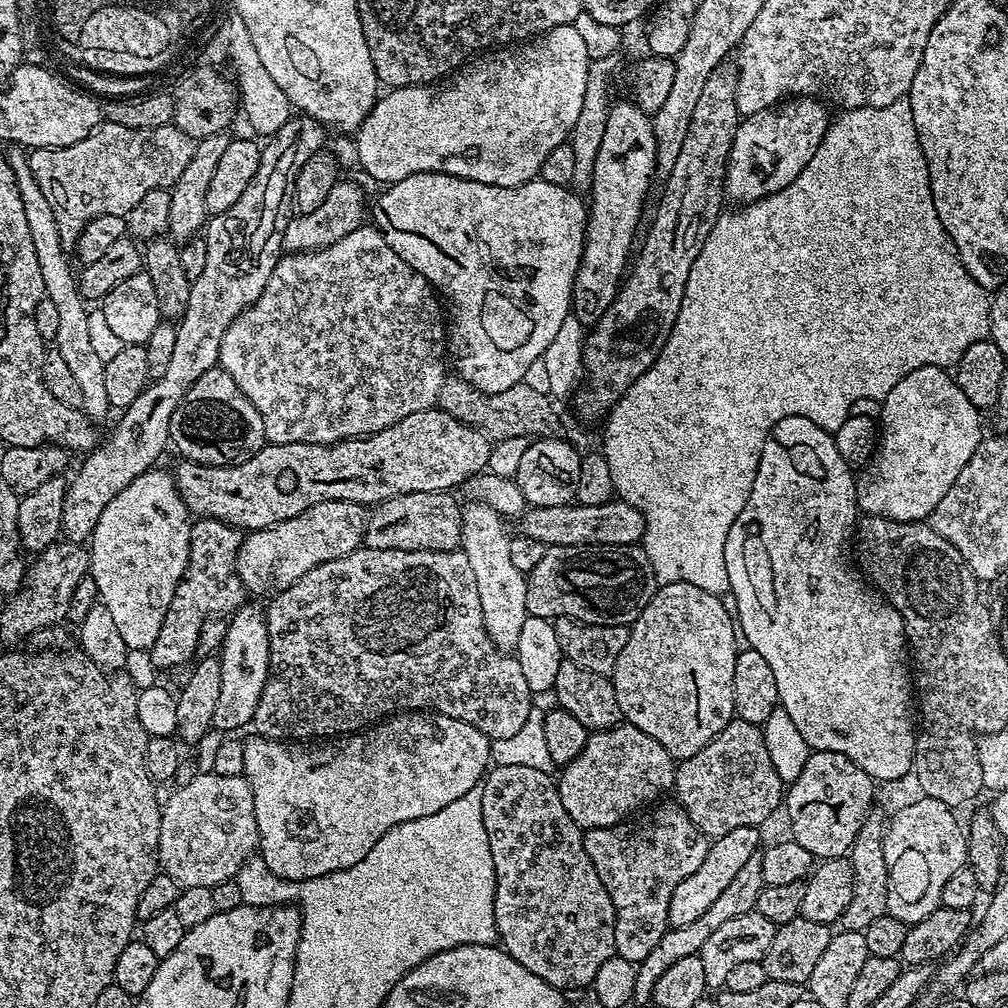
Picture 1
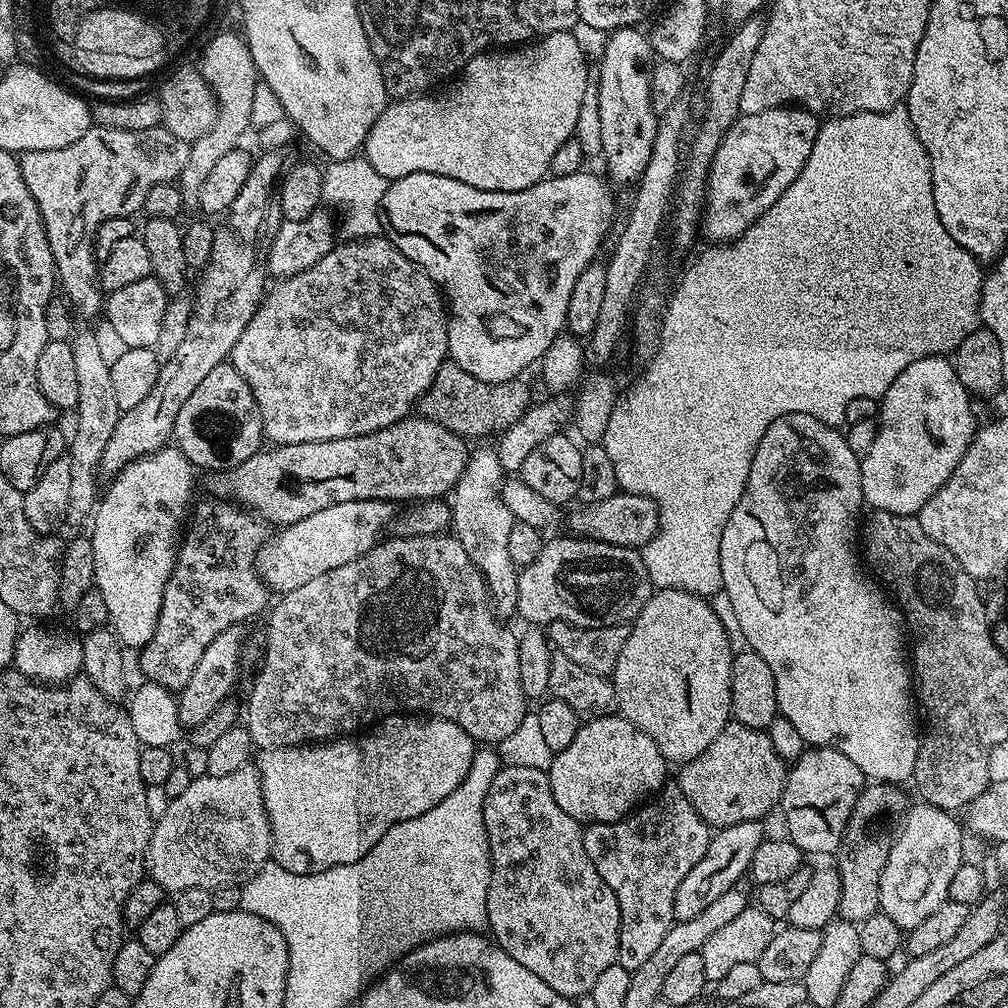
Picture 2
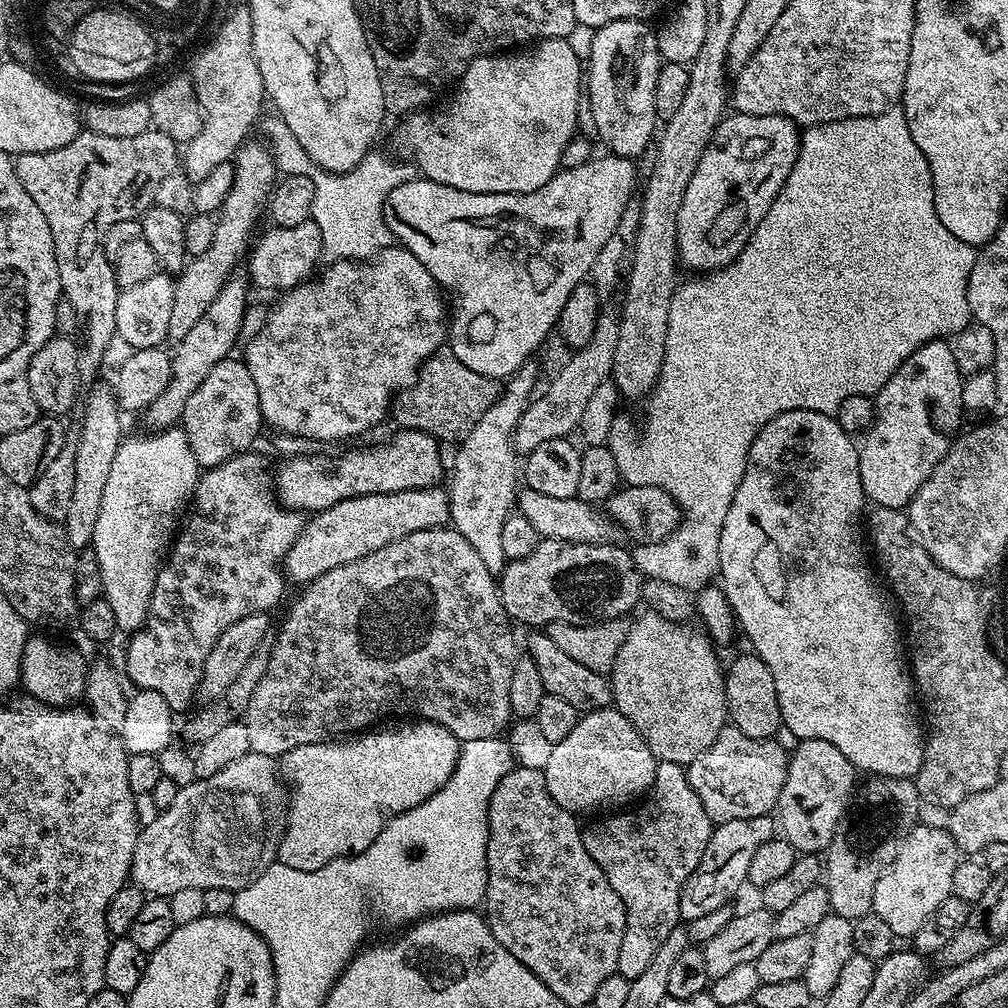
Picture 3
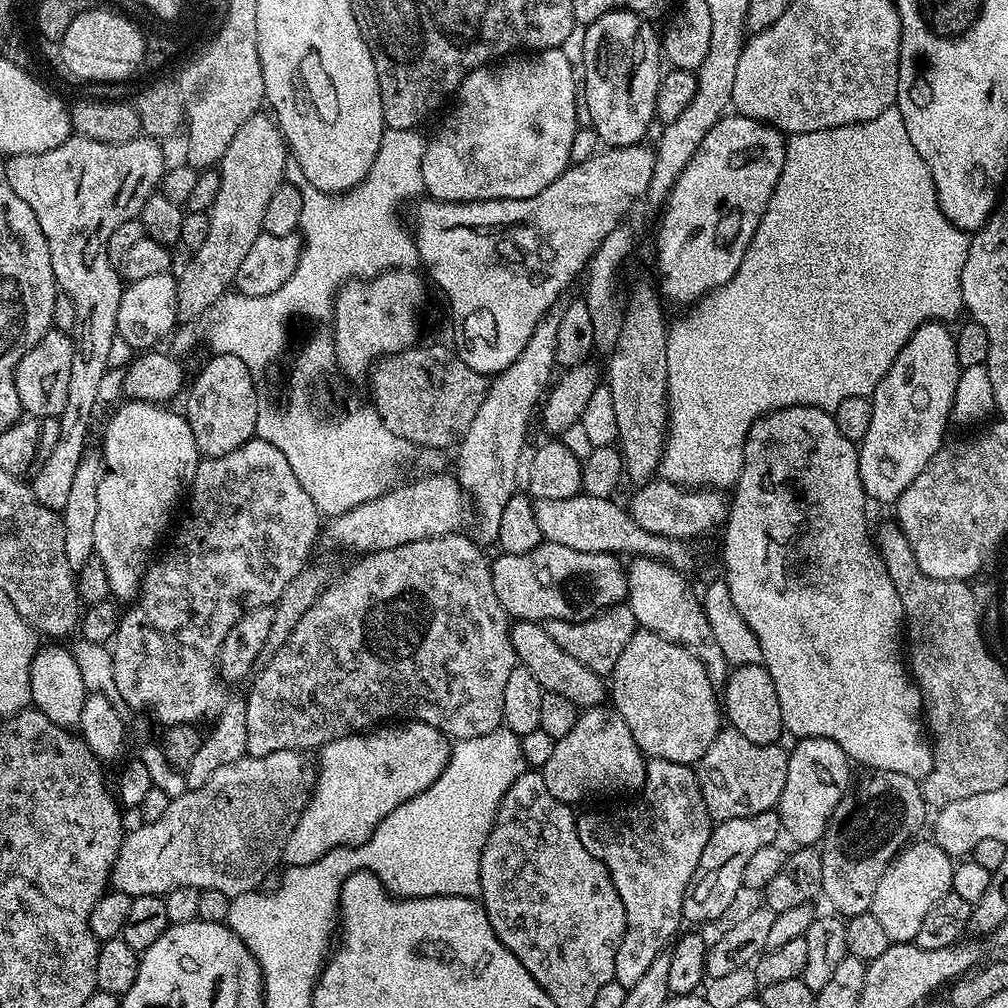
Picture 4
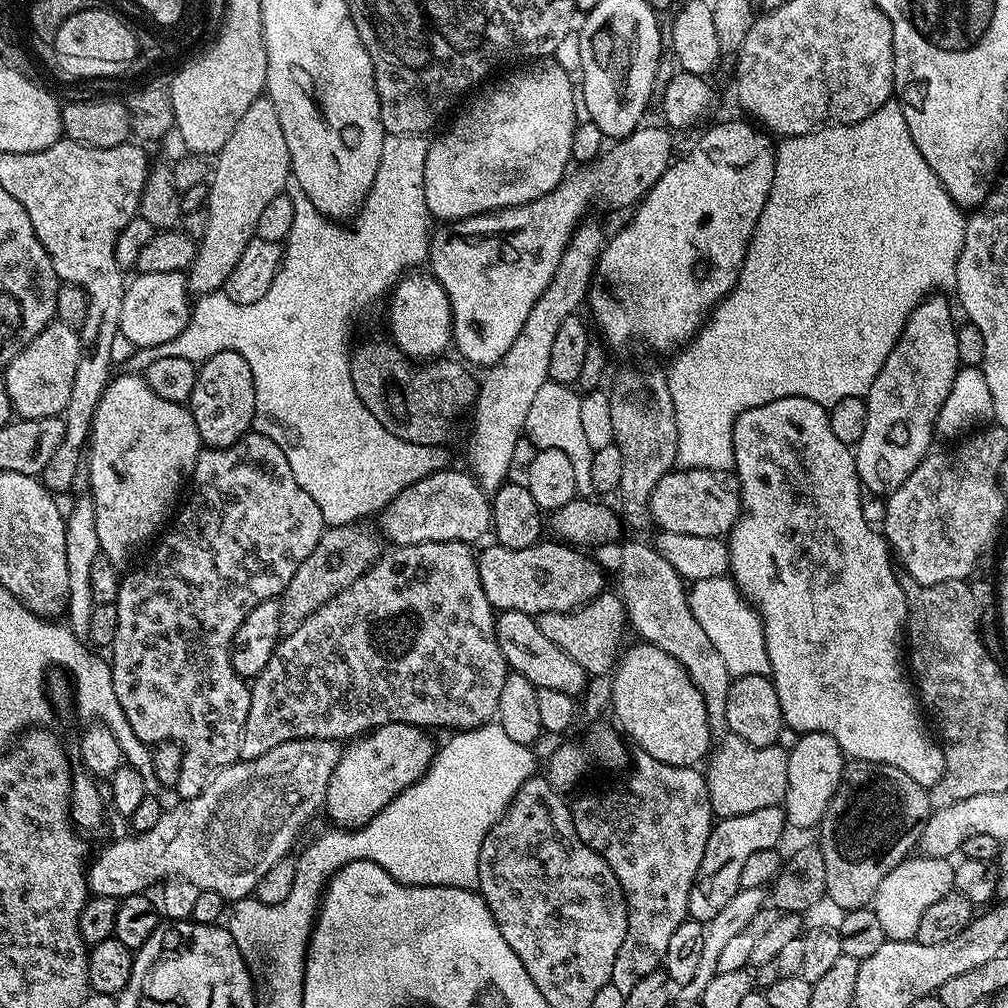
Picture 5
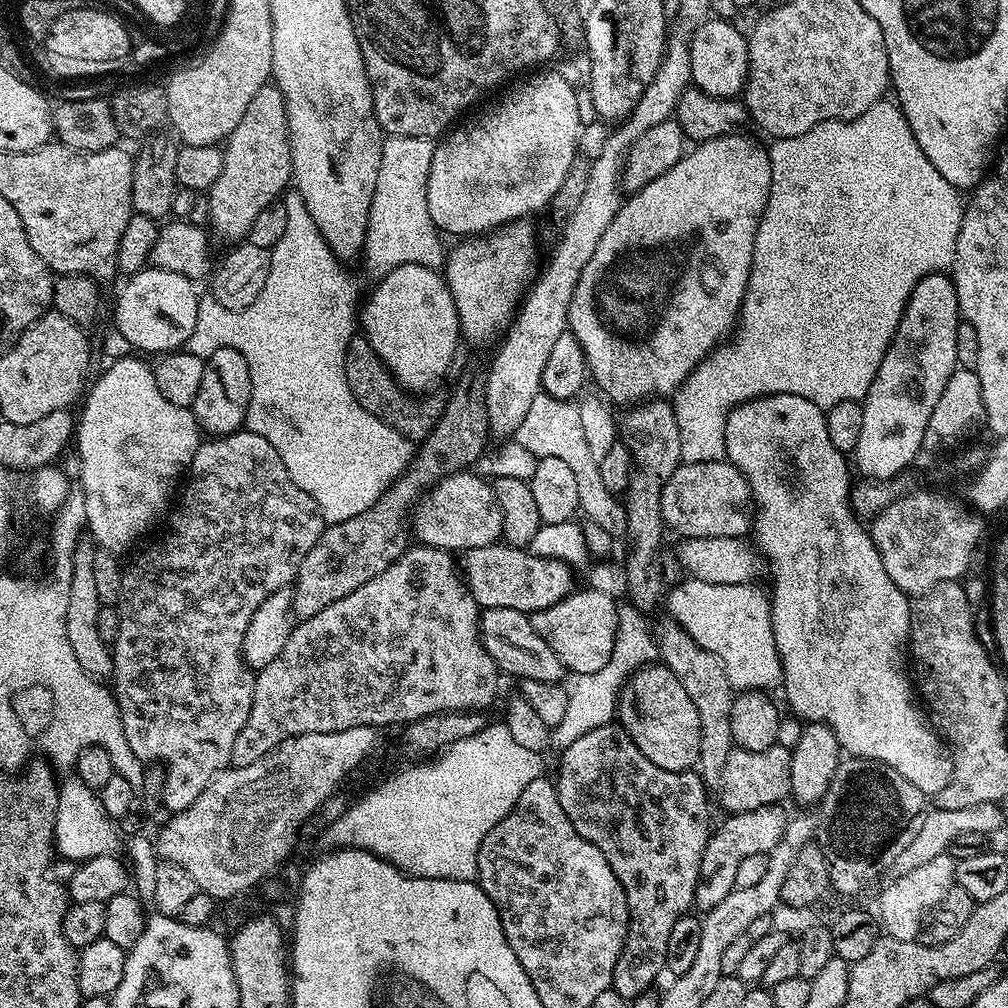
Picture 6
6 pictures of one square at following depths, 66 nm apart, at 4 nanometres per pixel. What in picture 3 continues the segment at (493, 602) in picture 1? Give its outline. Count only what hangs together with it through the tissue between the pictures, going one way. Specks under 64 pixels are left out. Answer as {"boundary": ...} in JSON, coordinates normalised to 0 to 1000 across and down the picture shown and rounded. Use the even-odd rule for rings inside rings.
{"boundary":[[[525,359],[508,370],[503,380],[499,382],[496,394],[490,399],[490,403],[486,403],[486,407],[482,407],[482,411],[478,411],[474,423],[470,423],[470,427],[466,427],[466,431],[462,431],[462,435],[455,438],[453,444],[456,445],[452,448],[452,457],[449,460],[447,457],[446,475],[442,480],[447,523],[452,524],[454,530],[458,530],[458,534],[462,534],[462,538],[466,538],[466,542],[470,542],[474,554],[478,554],[478,558],[482,558],[482,565],[486,565],[490,569],[499,567],[502,559],[498,550],[498,522],[502,522],[502,514],[510,507],[514,493],[514,456],[512,460],[514,449],[512,441],[508,438],[508,432],[512,426],[514,415],[518,415],[522,403],[533,388],[530,362],[531,360]]]}

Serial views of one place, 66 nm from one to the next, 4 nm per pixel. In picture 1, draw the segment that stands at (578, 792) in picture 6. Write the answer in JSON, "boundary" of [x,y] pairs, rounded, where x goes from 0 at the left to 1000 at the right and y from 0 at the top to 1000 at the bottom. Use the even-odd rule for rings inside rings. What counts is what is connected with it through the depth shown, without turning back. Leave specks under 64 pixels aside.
{"boundary":[[[662,796],[655,806],[648,806],[639,813],[579,825],[581,847],[585,847],[585,855],[589,855],[597,879],[601,879],[609,895],[612,948],[632,957],[649,942],[657,927],[664,923],[665,890],[677,871],[685,871],[685,867],[700,855],[703,836],[703,830],[695,827],[692,819],[685,815],[681,804],[671,796]]]}

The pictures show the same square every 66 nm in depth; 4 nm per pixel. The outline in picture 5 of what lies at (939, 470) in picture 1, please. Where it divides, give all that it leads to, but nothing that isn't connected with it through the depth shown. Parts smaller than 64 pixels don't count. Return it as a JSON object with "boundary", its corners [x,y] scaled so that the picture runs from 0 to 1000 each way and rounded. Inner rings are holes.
{"boundary":[[[926,292],[912,302],[903,312],[887,347],[883,347],[883,355],[875,359],[875,367],[871,367],[871,375],[867,375],[867,383],[863,383],[860,391],[861,410],[859,411],[859,427],[855,435],[847,441],[849,465],[853,471],[853,479],[865,488],[880,490],[891,486],[903,470],[907,470],[910,462],[917,457],[926,443],[925,435],[929,429],[929,416],[932,405],[938,398],[938,393],[946,382],[948,370],[954,362],[950,355],[949,318],[944,318],[944,306],[936,298],[936,293]]]}

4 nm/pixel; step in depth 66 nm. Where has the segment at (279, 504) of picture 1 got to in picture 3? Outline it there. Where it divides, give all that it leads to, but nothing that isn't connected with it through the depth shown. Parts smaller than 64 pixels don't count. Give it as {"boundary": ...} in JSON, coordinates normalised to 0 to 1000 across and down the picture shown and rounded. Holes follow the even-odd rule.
{"boundary":[[[402,425],[394,430],[382,440],[349,444],[330,456],[303,450],[287,451],[283,455],[286,457],[272,468],[275,496],[283,504],[292,504],[299,510],[313,510],[340,496],[350,496],[353,492],[434,483],[442,472],[442,456],[440,460],[437,453],[438,438],[425,429],[410,425]]]}

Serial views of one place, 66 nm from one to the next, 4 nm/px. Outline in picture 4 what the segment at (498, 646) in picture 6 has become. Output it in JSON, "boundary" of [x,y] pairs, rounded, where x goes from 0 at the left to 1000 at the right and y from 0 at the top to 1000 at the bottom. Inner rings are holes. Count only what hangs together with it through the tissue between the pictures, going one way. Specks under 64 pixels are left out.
{"boundary":[[[514,615],[507,620],[508,640],[512,646],[512,654],[515,659],[522,661],[526,669],[534,675],[534,680],[540,687],[549,687],[567,696],[573,704],[593,701],[601,694],[600,672],[589,669],[577,661],[577,657],[571,656],[566,649],[562,649],[546,629],[542,629],[539,618],[530,615]]]}

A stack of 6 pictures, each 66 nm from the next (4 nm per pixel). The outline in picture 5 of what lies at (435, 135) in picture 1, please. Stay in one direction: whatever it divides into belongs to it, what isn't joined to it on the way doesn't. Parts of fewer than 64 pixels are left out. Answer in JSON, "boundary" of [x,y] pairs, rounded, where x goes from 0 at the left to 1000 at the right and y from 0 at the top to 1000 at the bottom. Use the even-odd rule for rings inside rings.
{"boundary":[[[536,58],[509,67],[512,68],[497,83],[485,82],[477,86],[467,96],[468,104],[433,140],[430,138],[426,142],[421,170],[426,215],[433,217],[434,214],[437,220],[447,220],[479,210],[492,210],[496,206],[509,206],[550,188],[564,170],[566,137],[573,124],[569,107],[572,88],[567,84],[568,76],[548,58]]]}

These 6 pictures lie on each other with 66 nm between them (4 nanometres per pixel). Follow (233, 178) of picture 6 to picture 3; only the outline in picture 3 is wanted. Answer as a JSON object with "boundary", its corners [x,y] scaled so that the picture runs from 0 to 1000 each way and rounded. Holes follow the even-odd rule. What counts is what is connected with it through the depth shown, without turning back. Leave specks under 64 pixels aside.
{"boundary":[[[254,137],[247,138],[238,144],[232,158],[229,160],[232,169],[232,185],[228,192],[224,192],[224,200],[218,206],[212,237],[203,251],[189,255],[184,261],[183,267],[177,271],[173,278],[173,305],[169,311],[169,325],[167,337],[174,339],[185,335],[192,319],[204,312],[208,306],[208,300],[216,294],[216,288],[231,273],[234,261],[243,255],[252,233],[250,229],[254,226],[254,217],[260,214],[260,207],[267,197],[268,191],[275,182],[274,159],[270,151],[262,143],[257,143]]]}

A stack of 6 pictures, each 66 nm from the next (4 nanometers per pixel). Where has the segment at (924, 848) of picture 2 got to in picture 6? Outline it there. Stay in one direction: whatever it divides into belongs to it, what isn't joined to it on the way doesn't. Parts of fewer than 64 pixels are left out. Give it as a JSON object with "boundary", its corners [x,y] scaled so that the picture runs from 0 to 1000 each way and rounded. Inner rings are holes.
{"boundary":[[[940,847],[926,851],[923,855],[915,855],[915,859],[903,863],[903,867],[885,871],[873,885],[871,916],[874,922],[888,933],[909,933],[921,906],[931,899],[931,895],[935,895],[935,891],[938,891],[947,876],[948,853]]]}

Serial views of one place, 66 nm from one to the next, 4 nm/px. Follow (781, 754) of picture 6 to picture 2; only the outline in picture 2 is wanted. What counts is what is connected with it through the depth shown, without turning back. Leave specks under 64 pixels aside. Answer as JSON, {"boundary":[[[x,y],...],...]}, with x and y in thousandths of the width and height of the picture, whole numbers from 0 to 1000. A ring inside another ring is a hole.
{"boundary":[[[724,716],[692,748],[674,763],[673,777],[677,788],[685,792],[685,800],[702,816],[703,822],[713,823],[732,815],[757,814],[758,809],[774,797],[782,762],[774,751],[761,725]]]}

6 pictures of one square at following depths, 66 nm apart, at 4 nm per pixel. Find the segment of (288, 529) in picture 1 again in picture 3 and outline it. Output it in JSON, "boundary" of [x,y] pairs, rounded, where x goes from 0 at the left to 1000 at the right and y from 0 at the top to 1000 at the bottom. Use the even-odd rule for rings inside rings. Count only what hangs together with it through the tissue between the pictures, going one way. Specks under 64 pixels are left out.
{"boundary":[[[437,482],[353,492],[313,509],[303,519],[296,534],[292,534],[280,563],[287,576],[295,575],[302,581],[335,562],[343,562],[343,558],[363,554],[363,550],[371,550],[371,546],[395,538],[395,534],[403,530],[435,524],[443,521],[445,516],[444,489]]]}

